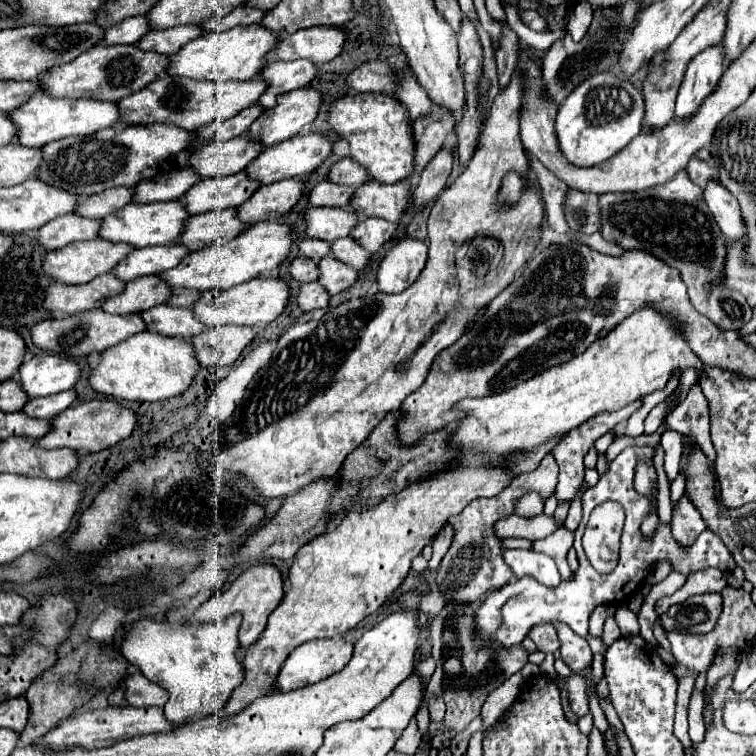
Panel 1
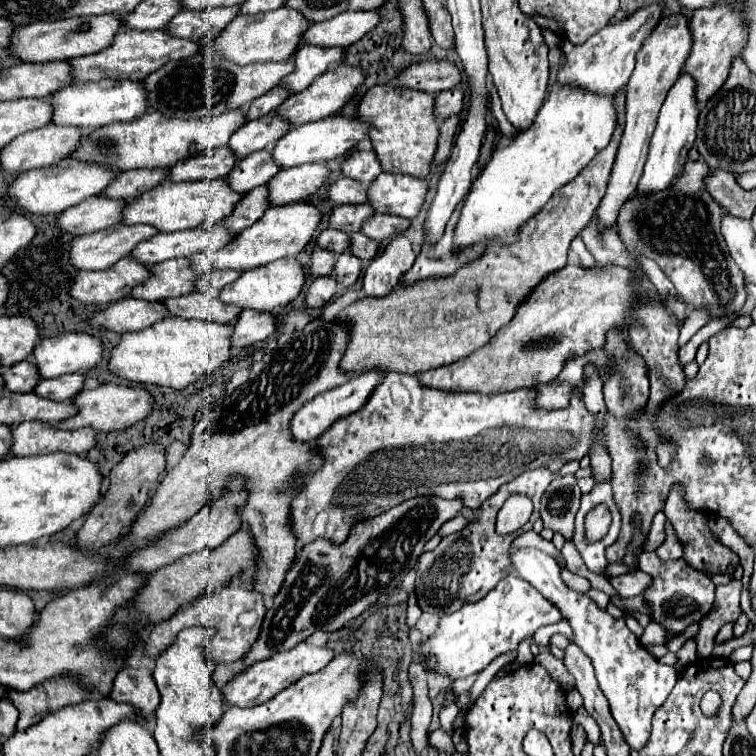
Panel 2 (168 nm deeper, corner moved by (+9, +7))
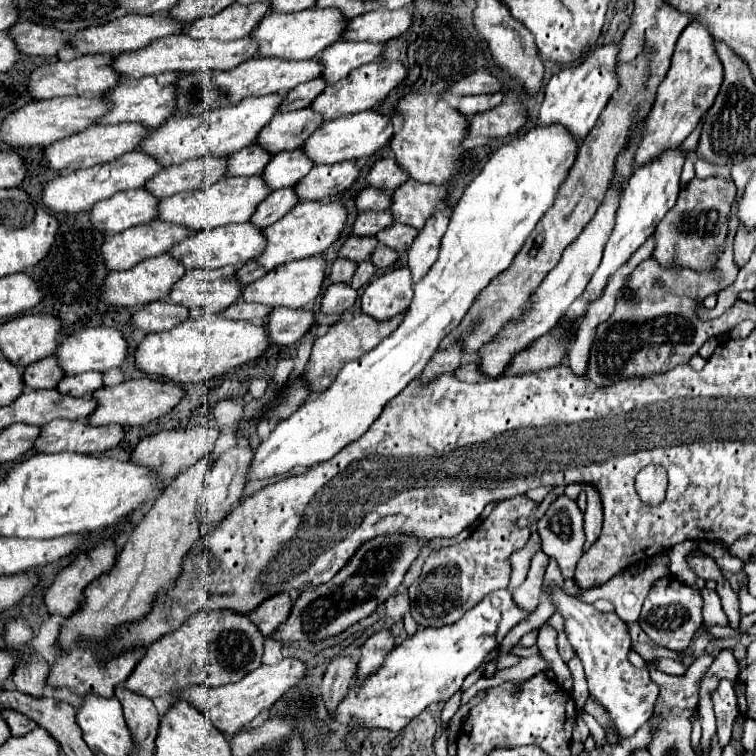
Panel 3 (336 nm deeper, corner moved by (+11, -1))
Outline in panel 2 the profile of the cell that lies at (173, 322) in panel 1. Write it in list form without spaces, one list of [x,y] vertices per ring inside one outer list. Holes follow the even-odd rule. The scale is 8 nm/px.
[[[188,293],[184,297],[172,297],[162,301],[162,305],[166,307],[170,317],[200,319],[214,323],[230,323],[240,313],[240,309],[222,305],[218,299],[212,299],[204,293]]]

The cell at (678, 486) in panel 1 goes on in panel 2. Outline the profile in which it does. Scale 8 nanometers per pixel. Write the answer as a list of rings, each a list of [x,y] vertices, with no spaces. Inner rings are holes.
[[[666,521],[666,541],[656,549],[656,553],[660,559],[680,559],[682,557],[682,545],[670,521]]]

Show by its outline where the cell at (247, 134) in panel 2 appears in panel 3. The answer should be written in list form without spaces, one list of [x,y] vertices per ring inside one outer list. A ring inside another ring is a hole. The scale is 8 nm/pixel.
[[[308,107],[290,113],[278,113],[278,117],[258,135],[256,143],[260,143],[260,147],[272,155],[280,151],[292,151],[304,145],[306,137],[310,137],[322,123],[322,117]]]

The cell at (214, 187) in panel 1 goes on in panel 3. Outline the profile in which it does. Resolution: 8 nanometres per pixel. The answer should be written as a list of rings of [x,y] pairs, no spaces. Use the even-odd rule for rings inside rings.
[[[304,149],[280,151],[266,165],[262,177],[266,179],[270,189],[294,187],[312,167],[314,167],[314,163],[310,157],[306,157]]]

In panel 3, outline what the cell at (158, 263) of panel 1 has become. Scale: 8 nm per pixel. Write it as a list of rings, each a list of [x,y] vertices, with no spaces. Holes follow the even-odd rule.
[[[238,223],[238,225],[216,227],[212,231],[198,231],[198,233],[190,235],[188,239],[184,239],[180,245],[174,245],[170,255],[180,259],[186,269],[198,269],[198,267],[218,269],[224,265],[242,267],[244,263],[260,257],[264,253],[264,247],[266,247],[266,239],[264,239],[260,227],[256,227],[254,223]]]

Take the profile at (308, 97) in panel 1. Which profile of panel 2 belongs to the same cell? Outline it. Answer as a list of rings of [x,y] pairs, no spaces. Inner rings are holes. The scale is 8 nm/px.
[[[344,65],[332,67],[324,75],[320,75],[310,87],[306,87],[304,91],[300,91],[296,95],[290,95],[276,109],[276,115],[282,117],[284,121],[288,121],[292,127],[298,127],[298,125],[304,125],[304,123],[310,123],[310,121],[318,121],[322,117],[328,117],[332,113],[338,113],[338,109],[354,95],[354,91],[362,83],[362,79],[364,79],[364,73],[360,69],[344,67]]]

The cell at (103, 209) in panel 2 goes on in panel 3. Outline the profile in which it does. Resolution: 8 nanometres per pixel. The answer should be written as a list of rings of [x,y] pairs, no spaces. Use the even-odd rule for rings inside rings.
[[[144,187],[122,191],[96,203],[90,211],[90,221],[96,229],[112,235],[142,223],[150,223],[154,217],[158,217],[158,203],[160,199]]]

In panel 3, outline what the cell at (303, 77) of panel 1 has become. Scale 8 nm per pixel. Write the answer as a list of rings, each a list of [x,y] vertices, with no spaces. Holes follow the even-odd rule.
[[[336,41],[322,53],[324,73],[322,77],[332,85],[350,75],[352,69],[358,69],[384,51],[384,43],[364,43],[364,41]]]

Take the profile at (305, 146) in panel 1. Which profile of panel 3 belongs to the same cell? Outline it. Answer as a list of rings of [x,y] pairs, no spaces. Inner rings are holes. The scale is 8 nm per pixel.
[[[370,109],[348,117],[338,117],[336,121],[326,121],[320,129],[312,133],[312,137],[308,137],[308,141],[304,143],[304,151],[308,153],[308,157],[312,157],[316,165],[334,165],[340,161],[352,161],[374,155],[378,149],[388,145],[392,135],[392,119],[380,111]]]

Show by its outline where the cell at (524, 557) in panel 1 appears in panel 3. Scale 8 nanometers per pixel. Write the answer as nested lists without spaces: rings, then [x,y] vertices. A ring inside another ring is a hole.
[[[546,583],[552,593],[550,597],[558,605],[558,613],[566,619],[566,633],[576,651],[582,659],[590,695],[600,701],[610,717],[618,725],[618,733],[622,737],[632,737],[644,721],[650,719],[654,703],[658,699],[658,685],[650,679],[648,671],[630,665],[628,651],[630,651],[630,635],[626,631],[626,623],[616,613],[600,613],[592,605],[578,601],[576,597],[568,595],[564,589],[558,589],[554,583]]]

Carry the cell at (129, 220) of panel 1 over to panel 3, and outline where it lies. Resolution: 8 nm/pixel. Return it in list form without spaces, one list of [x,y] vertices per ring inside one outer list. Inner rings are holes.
[[[260,175],[252,177],[228,177],[224,181],[218,181],[216,185],[194,189],[194,191],[182,191],[172,197],[164,197],[160,201],[160,221],[184,225],[192,231],[204,231],[214,229],[220,225],[230,223],[246,223],[254,215],[256,207],[272,193],[272,189],[266,185],[266,181]]]

